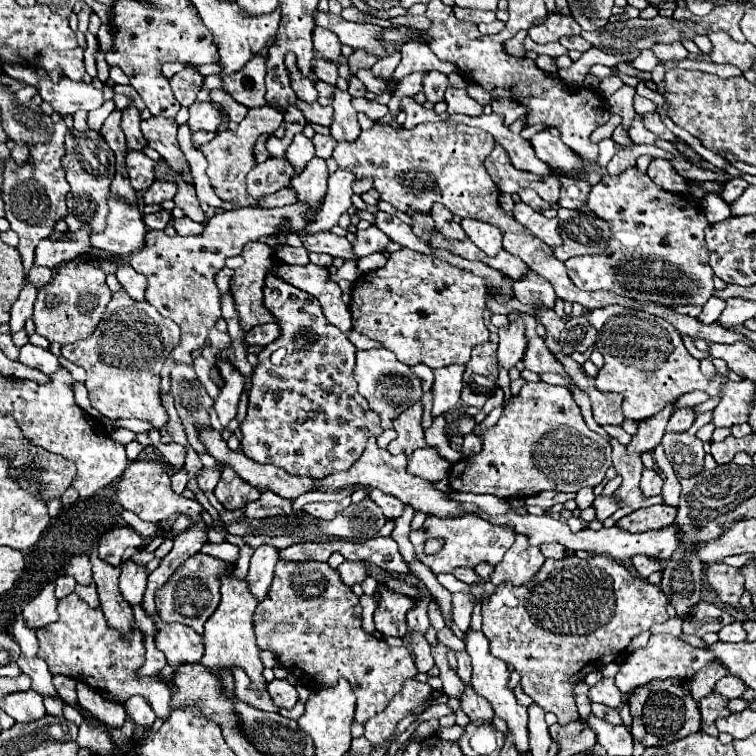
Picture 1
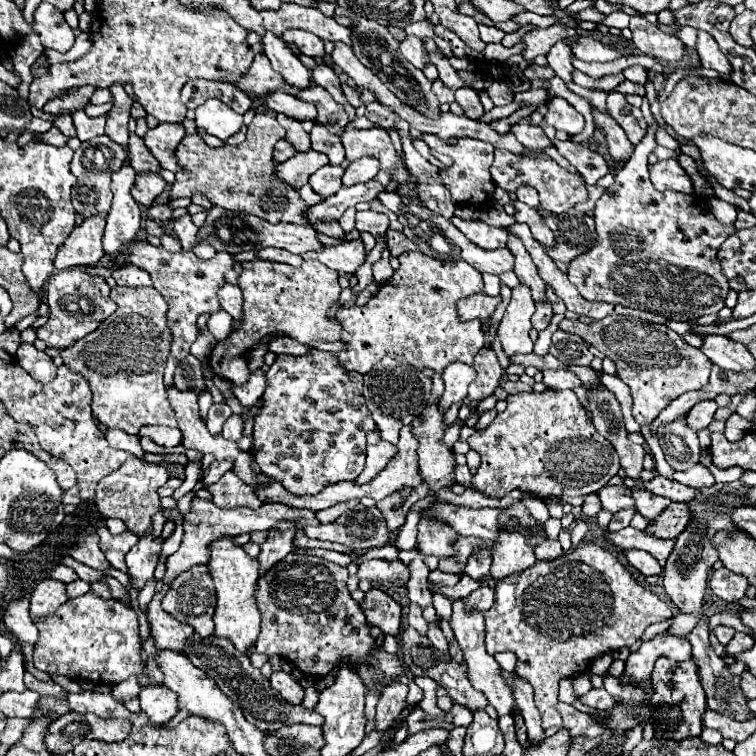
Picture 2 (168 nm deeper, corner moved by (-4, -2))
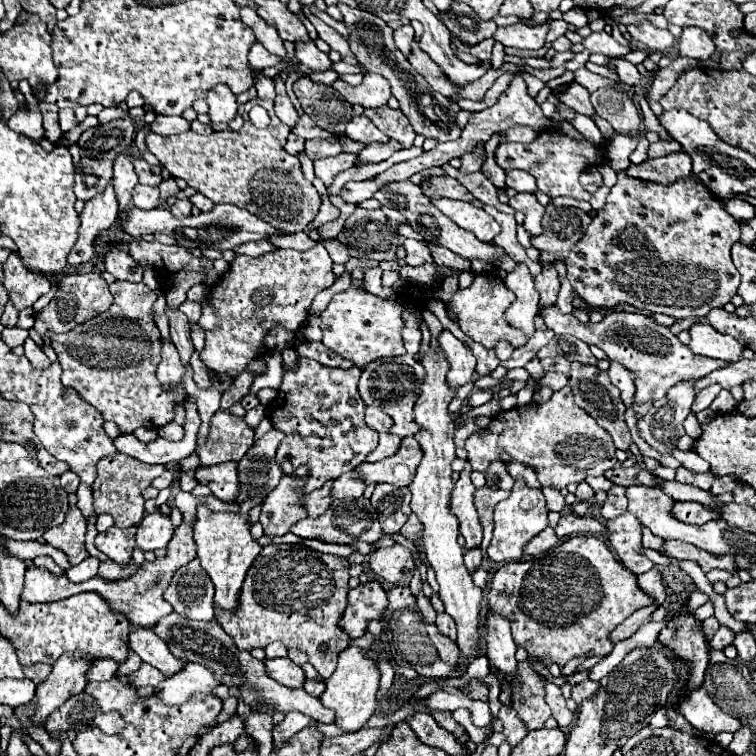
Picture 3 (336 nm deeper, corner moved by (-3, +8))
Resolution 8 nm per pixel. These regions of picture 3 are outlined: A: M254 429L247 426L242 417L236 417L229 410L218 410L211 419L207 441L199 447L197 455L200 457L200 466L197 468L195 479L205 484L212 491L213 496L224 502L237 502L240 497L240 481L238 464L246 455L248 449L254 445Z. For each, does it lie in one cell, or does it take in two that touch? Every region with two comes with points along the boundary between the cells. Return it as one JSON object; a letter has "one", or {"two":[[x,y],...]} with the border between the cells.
{"A":{"two":[[236,462],[230,460],[216,463],[212,466],[200,465]]}}

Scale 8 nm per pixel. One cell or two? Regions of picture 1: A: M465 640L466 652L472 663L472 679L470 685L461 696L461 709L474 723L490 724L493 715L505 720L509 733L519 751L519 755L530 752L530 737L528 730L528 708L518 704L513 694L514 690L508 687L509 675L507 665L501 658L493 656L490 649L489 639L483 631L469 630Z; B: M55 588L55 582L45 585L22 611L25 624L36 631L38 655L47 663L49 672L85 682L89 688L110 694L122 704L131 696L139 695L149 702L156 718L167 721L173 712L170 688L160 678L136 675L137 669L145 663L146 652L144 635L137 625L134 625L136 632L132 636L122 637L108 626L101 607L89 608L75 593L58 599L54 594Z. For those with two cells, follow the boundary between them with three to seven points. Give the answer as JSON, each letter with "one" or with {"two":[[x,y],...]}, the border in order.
{"A":{"two":[[469,686],[489,703],[494,713]]},"B":{"two":[[58,599],[55,606],[57,618],[35,630]]}}

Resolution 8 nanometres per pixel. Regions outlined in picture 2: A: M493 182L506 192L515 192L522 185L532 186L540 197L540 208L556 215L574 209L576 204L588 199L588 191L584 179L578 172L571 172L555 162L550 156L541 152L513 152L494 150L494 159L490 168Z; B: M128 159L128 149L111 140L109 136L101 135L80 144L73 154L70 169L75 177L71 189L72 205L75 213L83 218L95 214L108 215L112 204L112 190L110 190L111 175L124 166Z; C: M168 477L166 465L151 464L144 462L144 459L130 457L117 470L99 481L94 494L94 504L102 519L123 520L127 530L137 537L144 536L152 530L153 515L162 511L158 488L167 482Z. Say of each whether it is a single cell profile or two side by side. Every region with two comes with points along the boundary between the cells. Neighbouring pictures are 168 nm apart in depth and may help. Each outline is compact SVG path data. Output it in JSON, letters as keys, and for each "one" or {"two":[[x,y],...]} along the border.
{"A":"one","B":"one","C":"one"}

